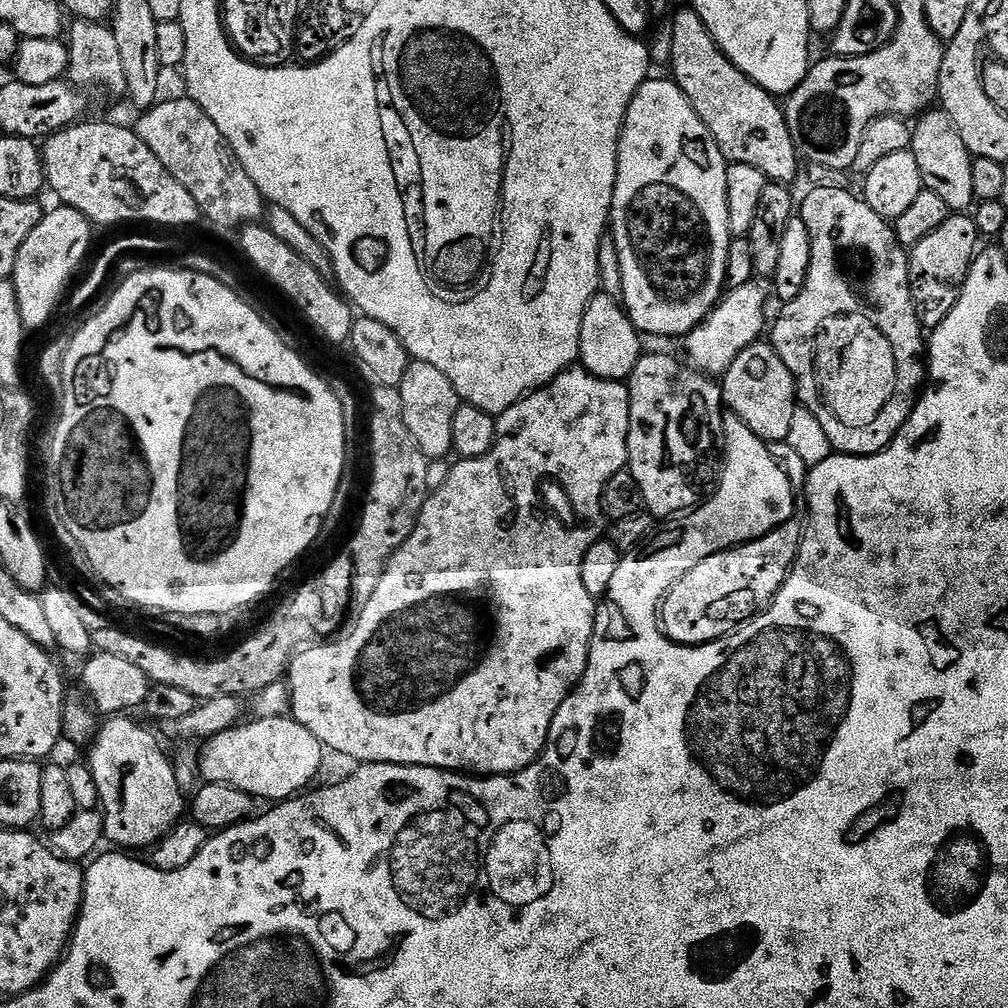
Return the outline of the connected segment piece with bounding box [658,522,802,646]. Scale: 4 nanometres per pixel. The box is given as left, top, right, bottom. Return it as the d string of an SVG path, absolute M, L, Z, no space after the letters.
M789 522L778 525L765 536L730 548L728 551L716 553L698 563L698 566L688 571L664 597L664 603L658 613L664 635L669 636L674 644L709 644L715 640L723 640L725 636L731 636L737 628L755 620L761 612L772 605L772 601L780 593L781 586L787 582L792 565L796 563L796 555L800 552L801 535L801 525Z

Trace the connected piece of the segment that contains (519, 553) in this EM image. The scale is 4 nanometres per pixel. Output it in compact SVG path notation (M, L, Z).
M583 366L569 368L543 388L529 392L524 399L499 413L496 416L496 441L490 454L451 465L449 477L442 488L433 491L425 502L410 538L406 538L403 546L388 559L378 586L374 586L370 594L370 602L359 609L360 617L348 636L342 637L337 644L327 642L317 648L297 651L292 657L286 673L292 719L306 726L306 730L310 730L310 734L314 734L314 738L318 738L329 753L349 756L360 764L410 764L413 768L440 768L444 772L471 774L476 778L511 776L513 772L530 767L548 743L548 732L562 702L583 678L597 635L598 600L586 591L582 582L582 558L586 558L586 550L598 539L598 532L592 528L564 528L562 521L548 516L547 510L540 505L540 483L544 479L557 480L572 499L572 508L578 515L599 517L600 499L606 490L606 482L610 482L614 474L625 471L629 430L630 394L627 383L603 380L590 374Z

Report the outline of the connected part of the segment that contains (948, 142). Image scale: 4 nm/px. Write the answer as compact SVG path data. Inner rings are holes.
M929 110L915 121L912 129L912 147L910 149L918 162L925 188L940 195L949 213L964 214L973 207L976 195L972 179L972 161L974 157L966 150L966 142L958 135L954 122L942 110Z

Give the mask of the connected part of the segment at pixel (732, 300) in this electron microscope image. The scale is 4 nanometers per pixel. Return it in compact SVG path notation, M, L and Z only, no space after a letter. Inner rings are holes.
M753 282L731 289L713 308L712 313L693 332L688 333L687 343L692 343L690 360L701 373L712 378L723 377L724 373L730 370L734 358L738 358L738 354L742 354L742 350L757 343L763 337L760 336L763 332L765 335L764 303L767 302L768 296L770 300L770 292L769 289L767 292L759 283Z

